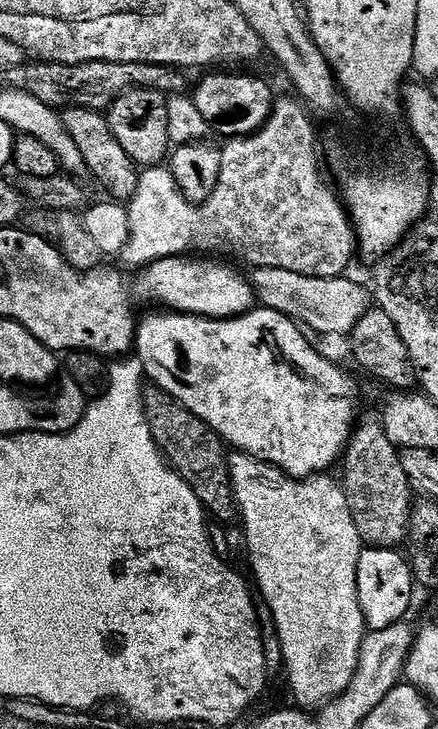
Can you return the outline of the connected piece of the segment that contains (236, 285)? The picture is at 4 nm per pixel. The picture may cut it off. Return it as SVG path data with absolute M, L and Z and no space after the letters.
M181 258L155 260L139 273L144 288L156 300L161 300L165 309L194 316L227 318L244 316L257 307L258 295L247 275L243 276L228 264L219 264L216 258Z

